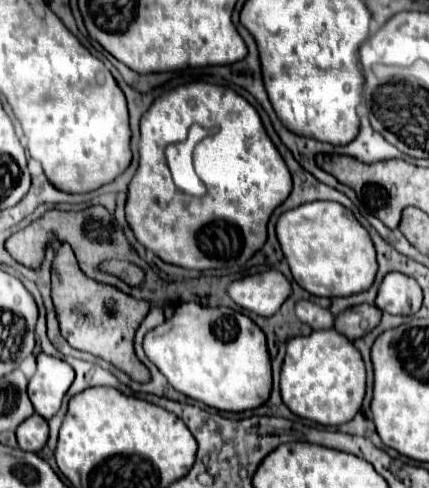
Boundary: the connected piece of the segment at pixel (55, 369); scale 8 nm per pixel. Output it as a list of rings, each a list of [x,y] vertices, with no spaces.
[[[47,354],[37,356],[37,370],[29,380],[29,398],[35,412],[45,420],[51,420],[61,408],[61,400],[75,378],[73,368],[61,360]]]

